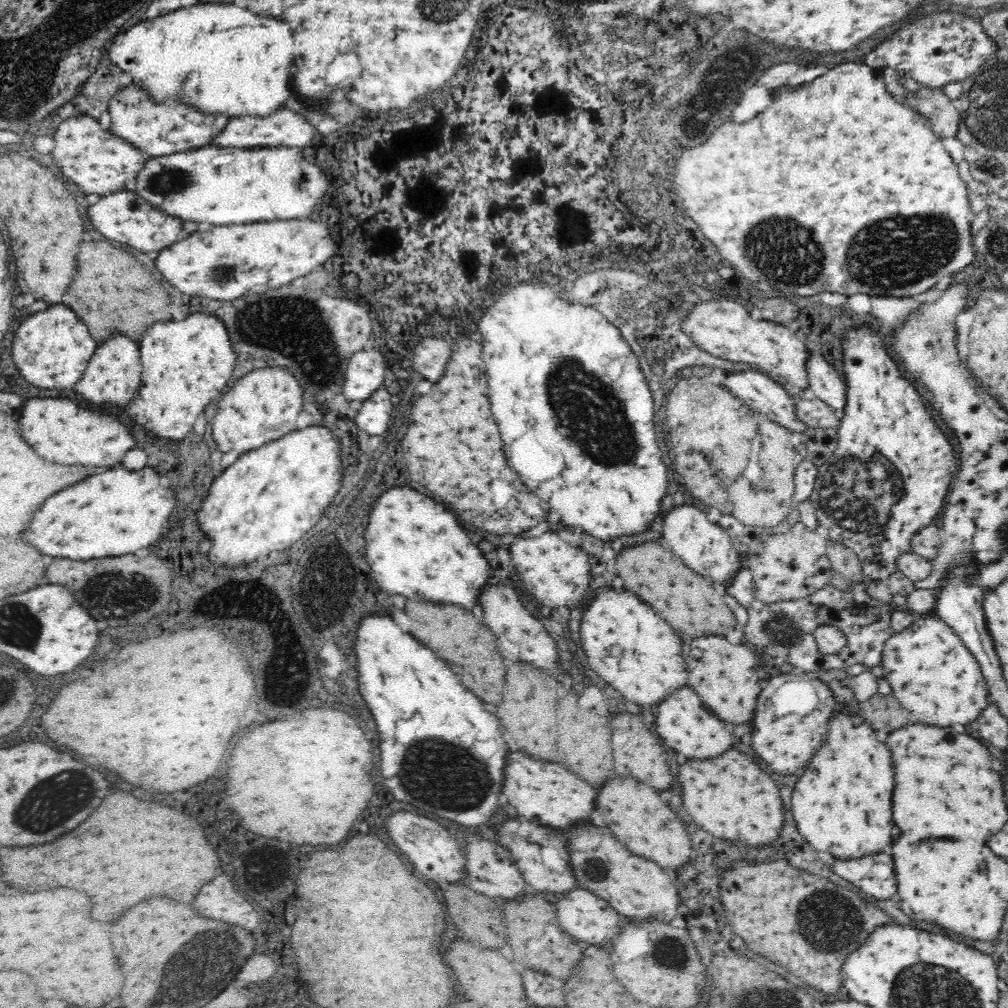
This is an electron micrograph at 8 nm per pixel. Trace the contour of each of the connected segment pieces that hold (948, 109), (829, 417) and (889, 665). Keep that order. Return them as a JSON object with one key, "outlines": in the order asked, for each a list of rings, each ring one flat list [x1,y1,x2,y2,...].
{"outlines":[[[922,85,917,90,906,91,903,96,904,105,929,119,933,131,940,139,957,136,958,106,956,101,944,93,942,87]],[[804,395,795,405,795,413,802,422,812,428,834,428,836,414,831,406,818,397]],[[917,616,912,625,888,638,880,664,886,676,878,682,878,693,888,696,894,690,894,696,910,710,916,722,932,726,968,726,990,704,974,656,968,654,962,640,941,619]]]}

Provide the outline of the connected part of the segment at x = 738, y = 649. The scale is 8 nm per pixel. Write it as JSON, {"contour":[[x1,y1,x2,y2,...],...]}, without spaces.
{"contour":[[702,638,684,646,684,658,688,664,688,686,700,696,700,700,724,722,744,726,754,718,754,708,768,672,762,674,762,662,746,646,734,646,724,638]]}

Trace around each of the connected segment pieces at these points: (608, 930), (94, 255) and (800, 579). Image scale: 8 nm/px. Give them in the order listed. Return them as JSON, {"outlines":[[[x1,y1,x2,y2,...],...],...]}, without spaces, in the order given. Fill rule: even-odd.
{"outlines":[[[571,890,566,894,560,894,554,897,554,903,561,927,570,936,574,936,582,942,588,942,592,946,600,946,604,938,616,936,620,932,620,918,622,916,609,905,609,902,595,894,590,894,588,890]],[[90,240,90,242,80,242,78,246,78,258,76,258,76,274,72,278,72,284,66,288,66,294,62,298,64,304,72,306,72,310,76,310,76,314,88,324,90,334,100,342,104,340,108,334,112,332,122,332,128,334,130,338,140,338,140,334,144,334,144,330,148,330,148,326,152,326,152,322,156,322,156,318,170,318,170,310,168,310,168,290,164,290,164,286,160,286,160,282,156,282,156,278,152,278,152,274,148,274,148,270,144,270,144,262,142,268,140,266,132,266,132,254,128,250,124,250,118,242,114,244,112,240],[132,270,140,270,140,276,128,276,128,274,136,274]],[[801,521,786,533,769,535,768,531,763,531,750,544,750,552,743,560,743,568,753,574,756,599,766,603,803,599,830,583,833,566,826,556,826,545,831,541,808,529]]]}

